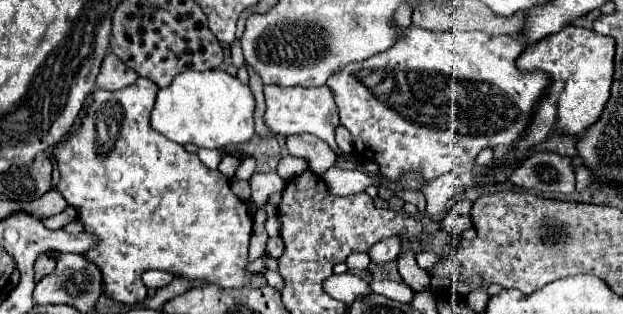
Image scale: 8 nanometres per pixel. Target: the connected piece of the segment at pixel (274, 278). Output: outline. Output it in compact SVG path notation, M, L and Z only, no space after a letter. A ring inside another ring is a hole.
M263 268L260 271L266 278L268 285L276 288L278 291L282 291L284 288L284 280L276 271Z

